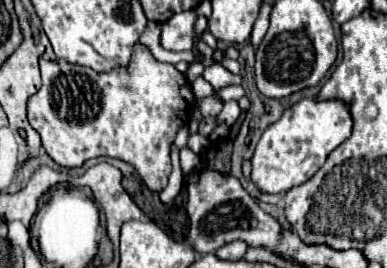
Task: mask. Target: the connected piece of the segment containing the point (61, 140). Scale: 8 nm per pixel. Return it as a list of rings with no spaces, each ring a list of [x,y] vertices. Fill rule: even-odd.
[[[136,44],[128,66],[114,68],[110,72],[94,72],[86,66],[70,64],[64,60],[40,58],[42,88],[28,98],[28,122],[42,136],[42,146],[48,156],[66,168],[82,166],[88,158],[112,156],[132,164],[142,182],[160,192],[170,176],[170,144],[180,126],[184,126],[196,108],[196,98],[192,94],[190,82],[176,66],[158,62],[144,44]]]

